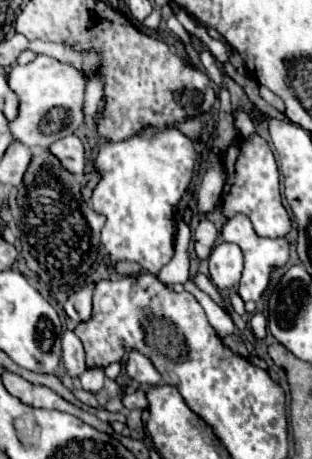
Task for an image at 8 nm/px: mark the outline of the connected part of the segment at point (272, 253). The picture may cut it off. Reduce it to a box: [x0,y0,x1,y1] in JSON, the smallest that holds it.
[222,216,290,300]

